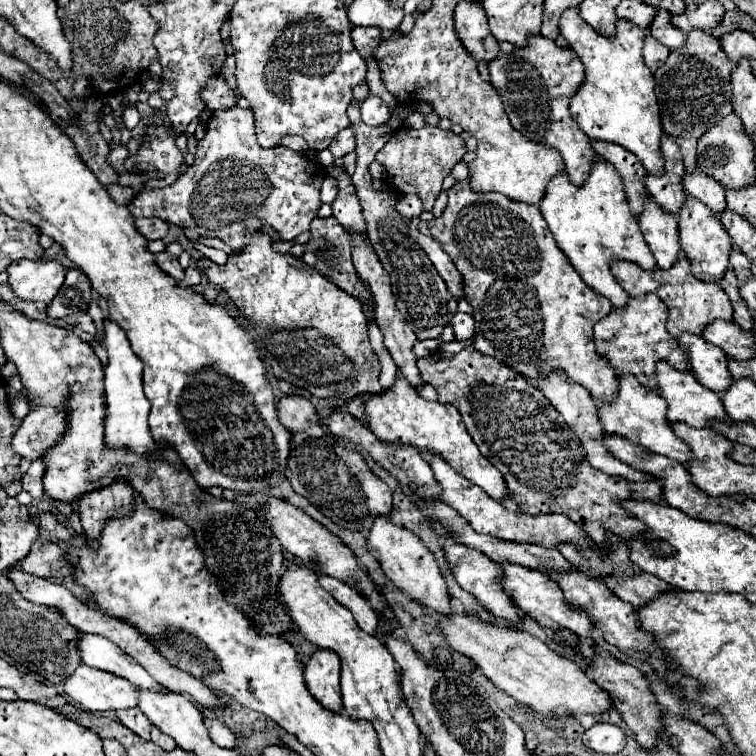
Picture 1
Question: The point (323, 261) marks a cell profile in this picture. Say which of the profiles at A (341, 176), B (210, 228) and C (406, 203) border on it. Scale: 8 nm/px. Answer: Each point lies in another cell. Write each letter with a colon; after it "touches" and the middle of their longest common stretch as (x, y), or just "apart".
A: touches (339, 222)
B: touches (311, 221)
C: apart

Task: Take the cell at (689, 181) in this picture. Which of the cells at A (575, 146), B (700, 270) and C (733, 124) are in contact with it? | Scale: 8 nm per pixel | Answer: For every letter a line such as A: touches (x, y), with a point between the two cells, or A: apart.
A: apart
B: touches (702, 202)
C: touches (710, 176)

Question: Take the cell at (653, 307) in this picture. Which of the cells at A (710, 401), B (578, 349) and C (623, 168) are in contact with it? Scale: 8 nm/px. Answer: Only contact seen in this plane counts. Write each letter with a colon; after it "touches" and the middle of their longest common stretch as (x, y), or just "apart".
A: touches (670, 365)
B: touches (595, 342)
C: apart

